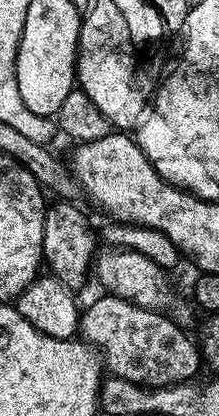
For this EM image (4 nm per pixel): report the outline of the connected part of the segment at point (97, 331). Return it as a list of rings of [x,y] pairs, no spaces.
[[[109,292],[101,296],[81,311],[80,338],[97,351],[110,374],[141,386],[175,386],[178,382],[191,381],[197,375],[194,373],[203,369],[199,343],[195,339],[193,342],[173,317],[157,310],[145,310]]]

